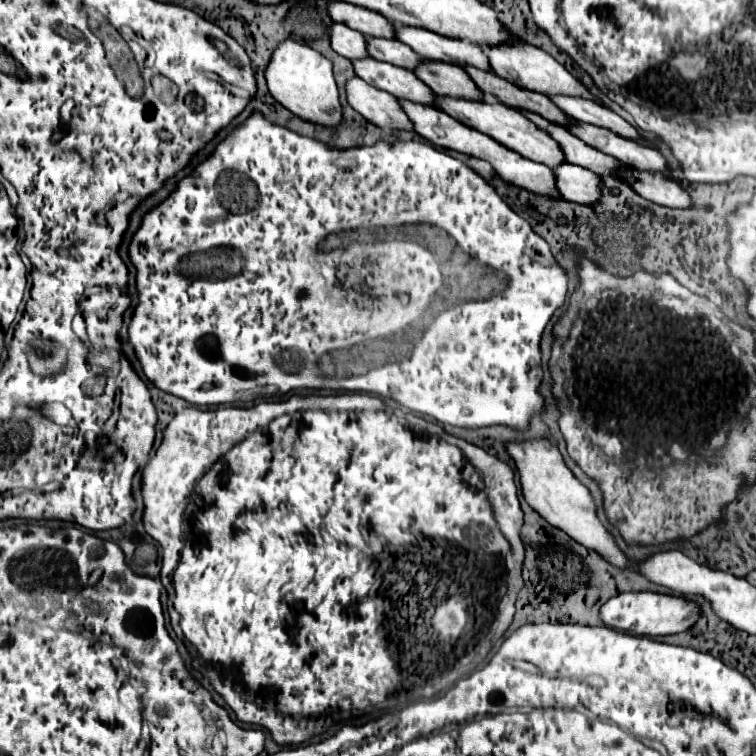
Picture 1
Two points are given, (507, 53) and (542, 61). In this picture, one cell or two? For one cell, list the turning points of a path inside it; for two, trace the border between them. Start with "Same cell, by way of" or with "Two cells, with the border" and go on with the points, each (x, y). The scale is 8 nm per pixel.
Same cell, by way of (525, 56)

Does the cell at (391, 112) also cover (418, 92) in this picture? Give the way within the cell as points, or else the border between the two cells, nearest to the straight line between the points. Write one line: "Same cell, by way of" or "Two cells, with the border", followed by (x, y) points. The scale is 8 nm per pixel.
Two cells, with the border (357, 77), (371, 84), (374, 88), (389, 92), (392, 96), (400, 99)

